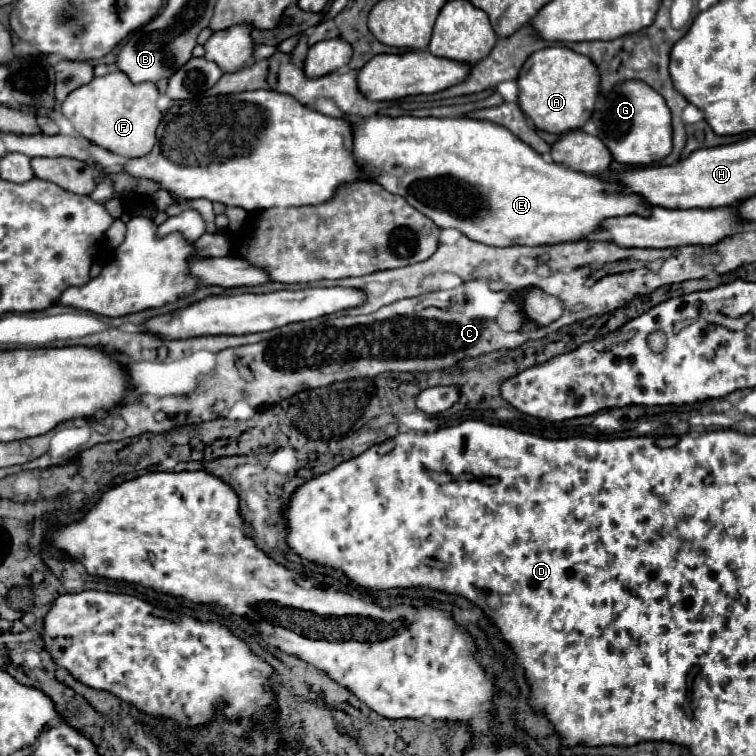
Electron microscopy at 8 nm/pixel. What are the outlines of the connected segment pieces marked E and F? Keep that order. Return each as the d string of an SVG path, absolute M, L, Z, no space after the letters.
M373 116L351 120L351 128L353 158L361 170L391 194L403 196L439 228L457 228L481 244L543 246L553 242L577 242L599 232L601 222L609 216L649 214L649 206L637 194L623 194L617 184L569 170L565 164L547 164L531 146L493 122L473 118Z
M115 70L73 90L61 104L61 114L89 142L125 158L139 158L149 154L155 144L155 130L163 116L157 110L157 98L153 82L133 84L125 72Z

